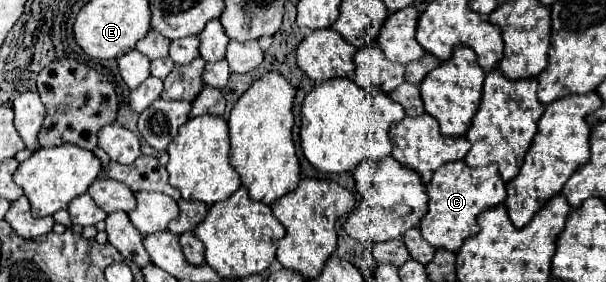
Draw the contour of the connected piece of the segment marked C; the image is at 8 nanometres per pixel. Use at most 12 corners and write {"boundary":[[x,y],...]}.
{"boundary":[[447,163],[425,185],[419,231],[457,253],[501,205],[495,167]]}

